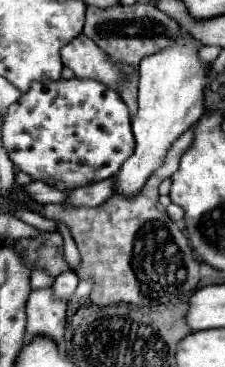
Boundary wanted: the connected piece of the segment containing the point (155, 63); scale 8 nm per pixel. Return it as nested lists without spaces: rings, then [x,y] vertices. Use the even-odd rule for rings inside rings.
[[[182,32],[182,38],[178,38],[174,46],[168,46],[166,50],[160,50],[160,54],[152,54],[140,62],[138,112],[132,118],[136,150],[116,174],[118,194],[136,194],[150,174],[162,164],[170,144],[206,112],[204,88],[208,80],[208,62],[200,58],[200,48],[202,44],[196,38],[190,38],[190,34]]]

